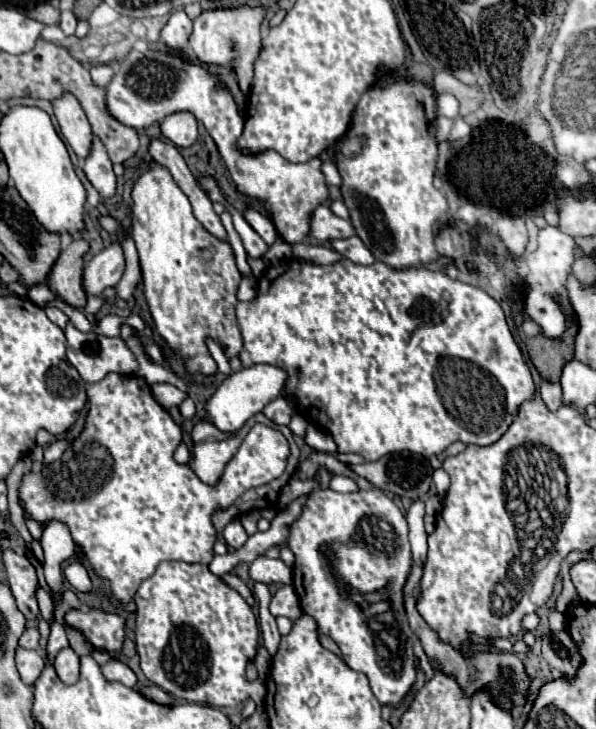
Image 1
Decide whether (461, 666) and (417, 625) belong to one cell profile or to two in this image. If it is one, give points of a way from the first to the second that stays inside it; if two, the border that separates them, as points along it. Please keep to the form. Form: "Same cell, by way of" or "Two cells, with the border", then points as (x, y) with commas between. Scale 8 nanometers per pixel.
Same cell, by way of (438, 649)

